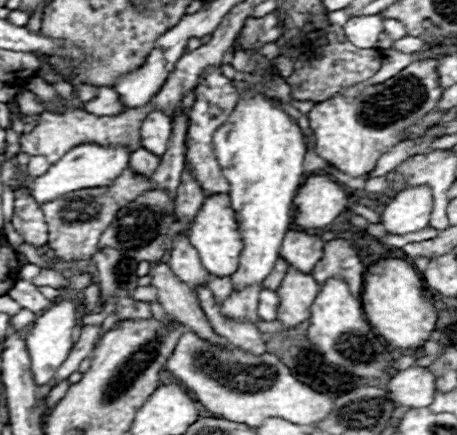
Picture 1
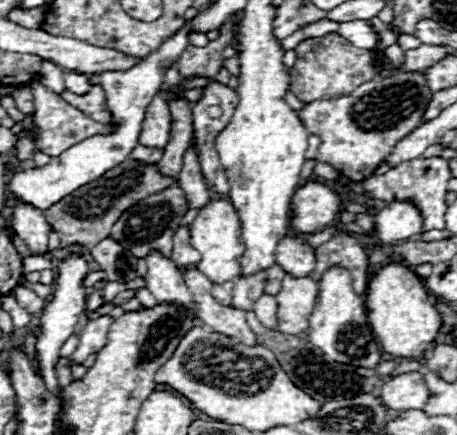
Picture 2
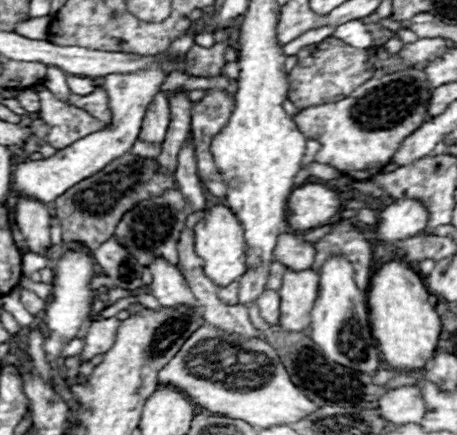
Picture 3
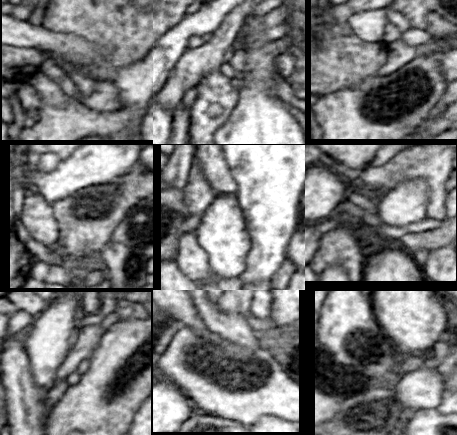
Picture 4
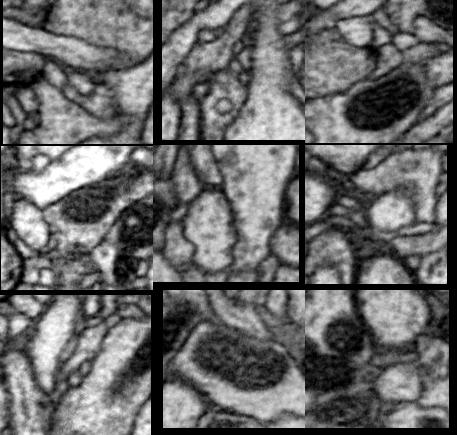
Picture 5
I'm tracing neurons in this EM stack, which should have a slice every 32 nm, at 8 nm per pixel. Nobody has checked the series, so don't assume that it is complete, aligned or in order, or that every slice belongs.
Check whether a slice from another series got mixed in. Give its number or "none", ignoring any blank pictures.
none

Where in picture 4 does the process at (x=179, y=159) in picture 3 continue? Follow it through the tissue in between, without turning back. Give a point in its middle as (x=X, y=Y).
(x=199, y=196)

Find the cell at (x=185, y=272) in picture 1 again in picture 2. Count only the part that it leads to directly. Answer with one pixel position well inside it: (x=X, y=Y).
(x=183, y=254)

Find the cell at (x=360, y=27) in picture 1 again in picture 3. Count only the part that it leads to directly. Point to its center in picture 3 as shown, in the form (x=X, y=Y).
(x=353, y=33)

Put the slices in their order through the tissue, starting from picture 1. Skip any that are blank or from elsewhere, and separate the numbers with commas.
1, 4, 5, 2, 3

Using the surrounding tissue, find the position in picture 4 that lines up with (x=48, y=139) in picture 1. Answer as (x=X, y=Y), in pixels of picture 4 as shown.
(x=50, y=134)

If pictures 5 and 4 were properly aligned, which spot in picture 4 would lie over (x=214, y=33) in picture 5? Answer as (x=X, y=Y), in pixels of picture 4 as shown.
(x=205, y=38)

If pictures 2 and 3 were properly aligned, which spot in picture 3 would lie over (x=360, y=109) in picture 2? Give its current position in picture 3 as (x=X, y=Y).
(x=362, y=108)

